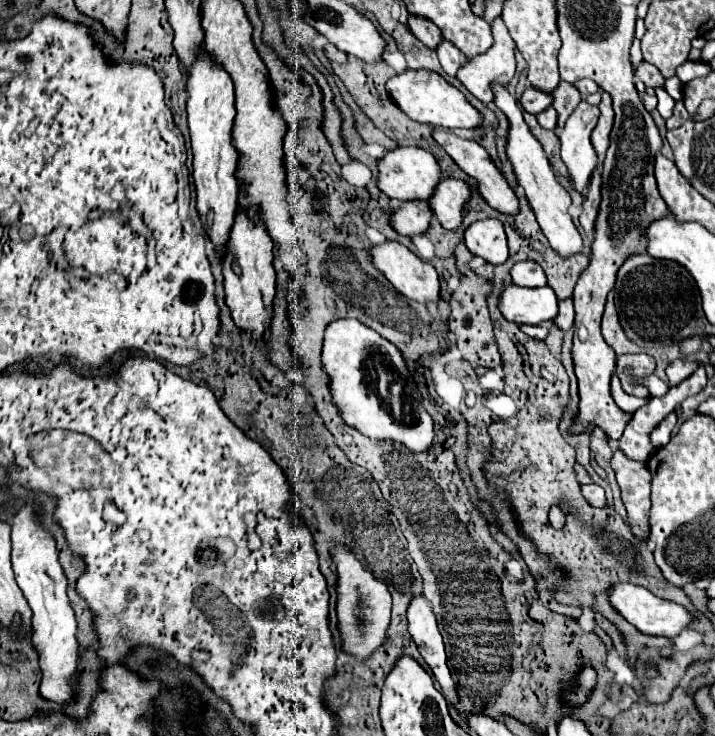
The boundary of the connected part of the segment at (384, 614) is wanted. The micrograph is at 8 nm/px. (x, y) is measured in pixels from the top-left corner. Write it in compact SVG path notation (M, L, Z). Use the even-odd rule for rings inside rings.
M336 546L334 558L338 564L338 628L342 632L342 648L356 658L364 660L376 650L384 638L386 638L386 628L390 624L390 608L392 608L392 598L388 594L388 588L382 580L376 580L368 570L362 568L362 564L354 558L350 550L344 550L342 546Z

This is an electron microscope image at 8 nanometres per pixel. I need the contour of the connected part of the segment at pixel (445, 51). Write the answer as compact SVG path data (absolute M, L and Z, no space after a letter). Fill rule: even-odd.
M442 40L440 46L436 48L436 52L438 52L444 72L450 76L454 76L456 70L464 64L464 54L460 54L460 50L456 50L456 46L452 46L452 42L448 42L448 40Z

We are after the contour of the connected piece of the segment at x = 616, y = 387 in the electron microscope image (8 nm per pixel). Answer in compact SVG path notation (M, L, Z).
M616 374L612 376L612 398L614 398L614 402L616 402L624 412L636 412L640 406L646 404L646 400L636 398L636 396L632 396L632 394L626 394L624 388L620 386L620 378L618 378Z

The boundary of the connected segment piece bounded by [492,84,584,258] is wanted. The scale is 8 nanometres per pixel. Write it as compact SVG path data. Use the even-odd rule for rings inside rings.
M492 84L492 90L494 90L494 102L496 106L508 116L510 120L510 132L508 132L508 158L514 166L514 172L518 176L518 184L524 188L526 192L526 198L536 214L536 220L544 232L544 236L548 238L550 246L562 256L562 258L570 258L570 256L578 256L582 254L584 250L584 240L578 232L578 228L574 226L572 222L572 216L568 212L570 204L572 204L572 198L568 194L568 190L556 180L556 174L552 172L550 168L550 162L542 150L542 144L530 134L524 118L522 118L522 110L518 108L516 104L516 98L508 94L508 90L504 86L498 86L498 84Z

